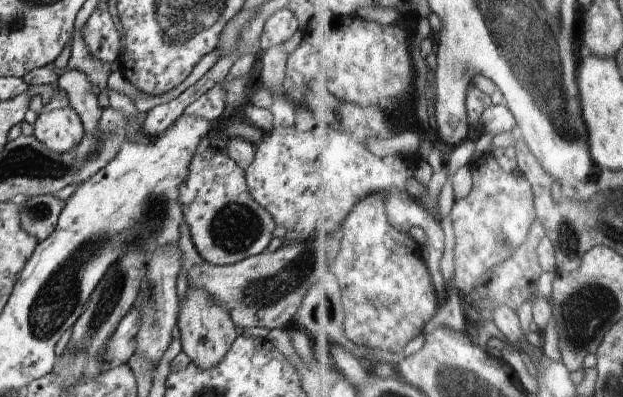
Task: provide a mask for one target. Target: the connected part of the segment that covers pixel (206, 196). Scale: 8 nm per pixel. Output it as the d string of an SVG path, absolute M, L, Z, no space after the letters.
M206 142L199 145L188 167L188 177L184 179L179 190L178 199L184 212L184 220L189 226L198 252L207 262L214 265L230 265L258 255L269 246L273 230L277 226L276 220L248 192L246 172L237 166L227 153L211 151Z

